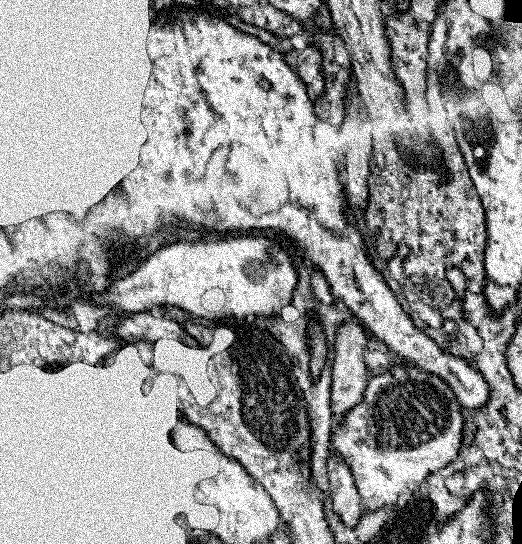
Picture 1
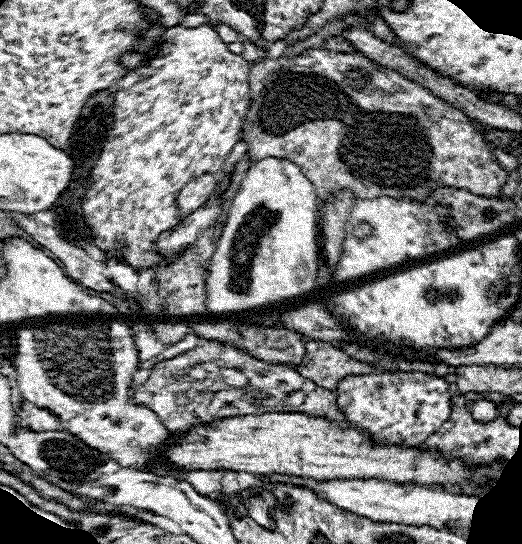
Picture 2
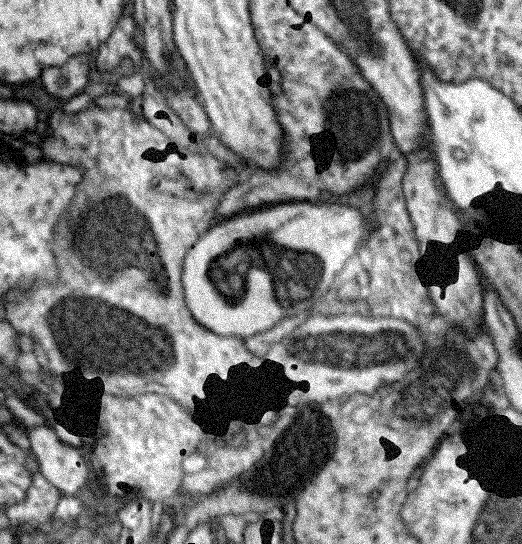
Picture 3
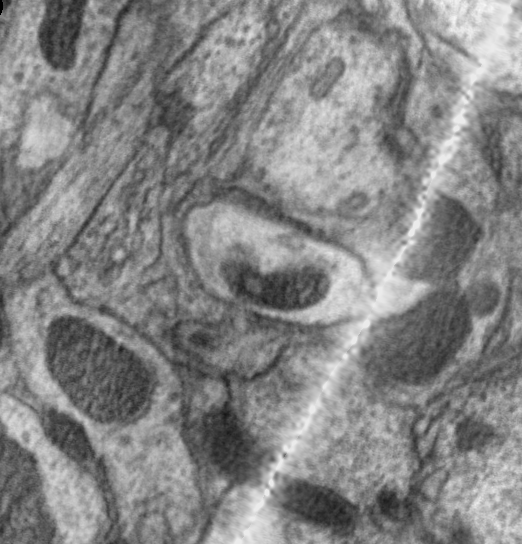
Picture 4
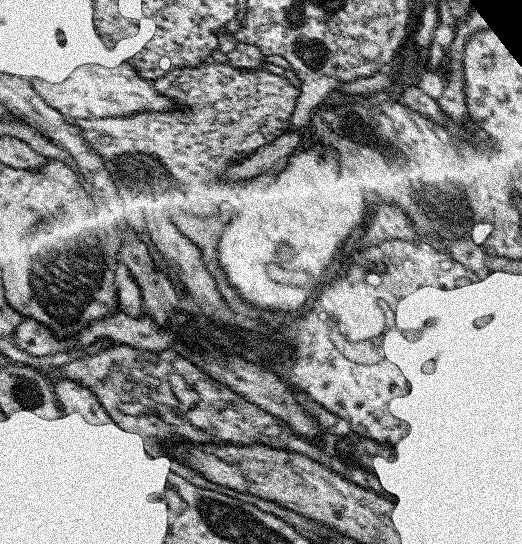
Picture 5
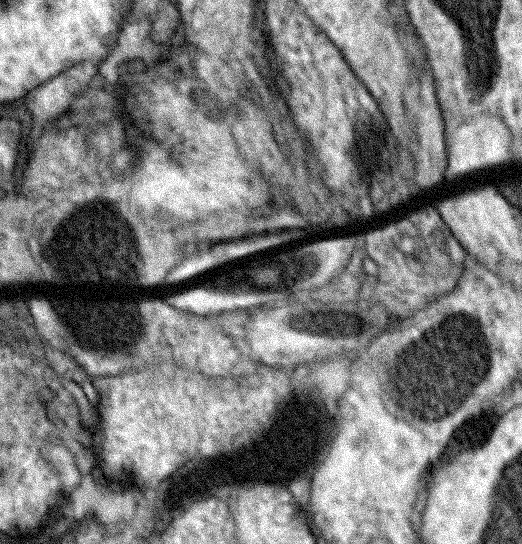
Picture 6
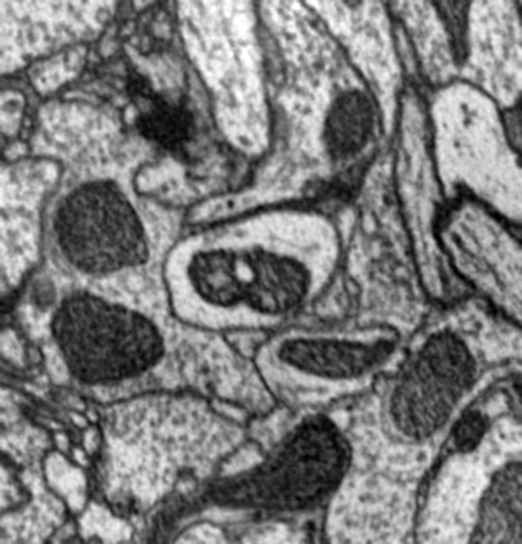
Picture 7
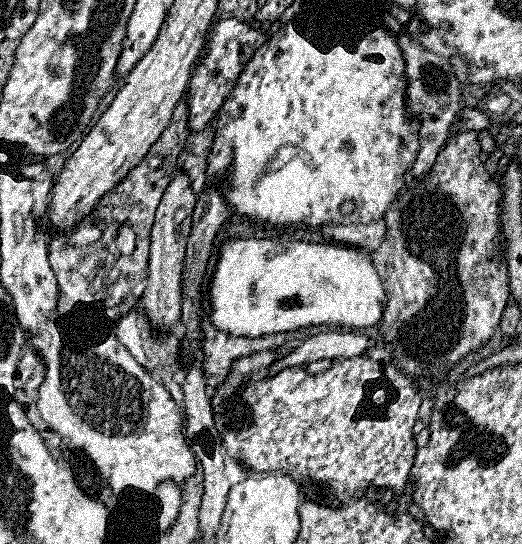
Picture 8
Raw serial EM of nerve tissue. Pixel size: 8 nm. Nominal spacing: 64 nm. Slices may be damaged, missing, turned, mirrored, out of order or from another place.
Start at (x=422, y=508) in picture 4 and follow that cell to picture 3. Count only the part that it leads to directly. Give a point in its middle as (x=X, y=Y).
(x=63, y=467)

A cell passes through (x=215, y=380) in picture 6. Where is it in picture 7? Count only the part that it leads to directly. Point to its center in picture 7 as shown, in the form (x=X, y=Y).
(x=235, y=412)

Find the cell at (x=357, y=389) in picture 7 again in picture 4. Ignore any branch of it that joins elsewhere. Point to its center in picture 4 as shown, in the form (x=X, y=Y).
(x=223, y=346)

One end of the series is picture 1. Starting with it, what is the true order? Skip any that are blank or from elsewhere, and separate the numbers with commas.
1, 5, 8, 2, 4, 6, 7, 3

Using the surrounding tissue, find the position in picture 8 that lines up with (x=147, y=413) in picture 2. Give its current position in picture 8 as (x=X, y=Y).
(x=60, y=291)

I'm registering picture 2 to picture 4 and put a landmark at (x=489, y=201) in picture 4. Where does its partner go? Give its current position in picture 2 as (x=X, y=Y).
(x=449, y=124)

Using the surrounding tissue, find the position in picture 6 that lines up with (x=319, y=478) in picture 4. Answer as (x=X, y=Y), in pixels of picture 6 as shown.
(x=194, y=451)

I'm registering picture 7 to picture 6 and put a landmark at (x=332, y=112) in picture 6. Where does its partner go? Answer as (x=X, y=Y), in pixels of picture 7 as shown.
(x=320, y=92)

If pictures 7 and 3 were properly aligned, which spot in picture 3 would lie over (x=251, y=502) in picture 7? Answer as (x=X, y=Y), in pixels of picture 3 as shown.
(x=246, y=494)

